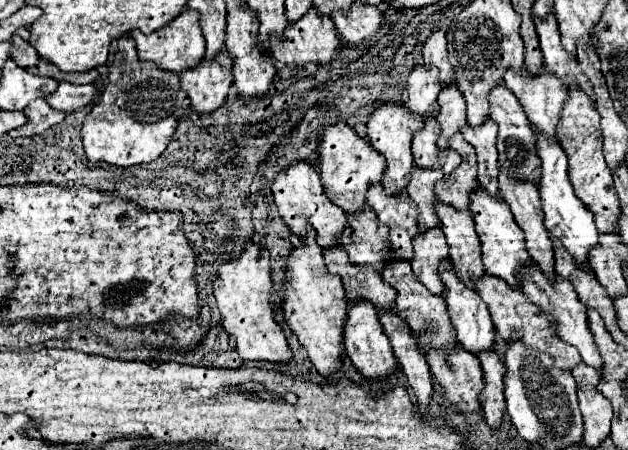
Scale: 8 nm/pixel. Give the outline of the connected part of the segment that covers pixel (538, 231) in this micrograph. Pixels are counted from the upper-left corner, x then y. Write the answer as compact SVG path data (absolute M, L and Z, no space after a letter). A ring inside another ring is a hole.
M501 172L499 174L499 192L501 192L501 198L509 204L513 216L515 216L515 222L523 228L525 232L525 244L527 244L527 252L529 256L535 260L535 264L541 268L541 272L551 280L555 282L557 274L555 274L555 252L553 252L553 240L545 228L545 216L543 216L543 208L541 208L541 196L539 196L539 190L537 186L533 184L527 184L527 182L511 182L507 180L507 174Z

